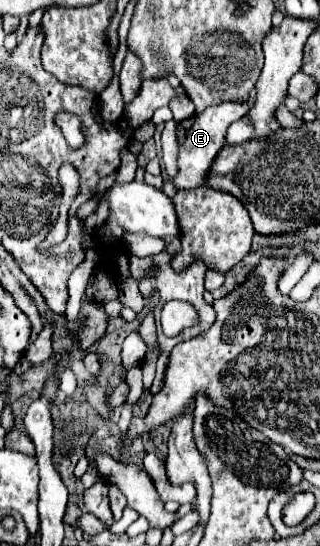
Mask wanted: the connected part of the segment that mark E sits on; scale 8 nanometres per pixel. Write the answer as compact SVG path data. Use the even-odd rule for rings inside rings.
M225 102L219 106L211 106L211 108L203 110L201 114L193 114L191 118L177 124L175 134L177 134L177 142L179 142L179 152L177 152L179 172L173 178L173 184L177 190L193 190L197 186L207 184L207 176L211 172L211 166L213 166L219 150L225 146L227 128L235 120L243 118L247 112L249 112L247 102Z

